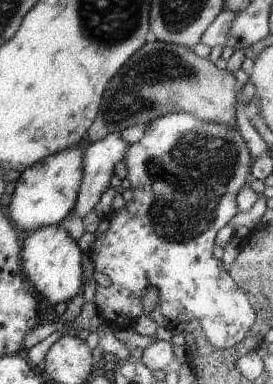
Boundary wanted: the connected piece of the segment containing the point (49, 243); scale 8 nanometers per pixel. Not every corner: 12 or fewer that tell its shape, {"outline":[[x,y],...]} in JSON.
{"outline":[[62,223],[22,237],[21,272],[54,305],[83,292],[81,250]]}

